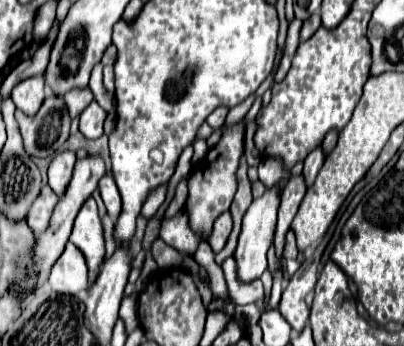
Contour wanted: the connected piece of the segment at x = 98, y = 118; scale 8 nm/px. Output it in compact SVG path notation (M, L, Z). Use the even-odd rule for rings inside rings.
M92 100L88 108L80 114L80 132L86 138L100 138L104 120L106 120L106 112L98 106L96 100Z

